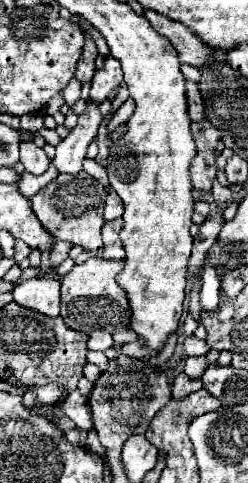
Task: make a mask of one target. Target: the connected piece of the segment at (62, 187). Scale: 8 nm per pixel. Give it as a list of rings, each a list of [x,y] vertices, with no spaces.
[[[58,175],[46,187],[42,187],[34,197],[30,197],[32,211],[44,225],[44,229],[60,241],[68,241],[86,251],[98,251],[102,247],[100,229],[104,225],[104,197],[106,189],[92,175]]]

